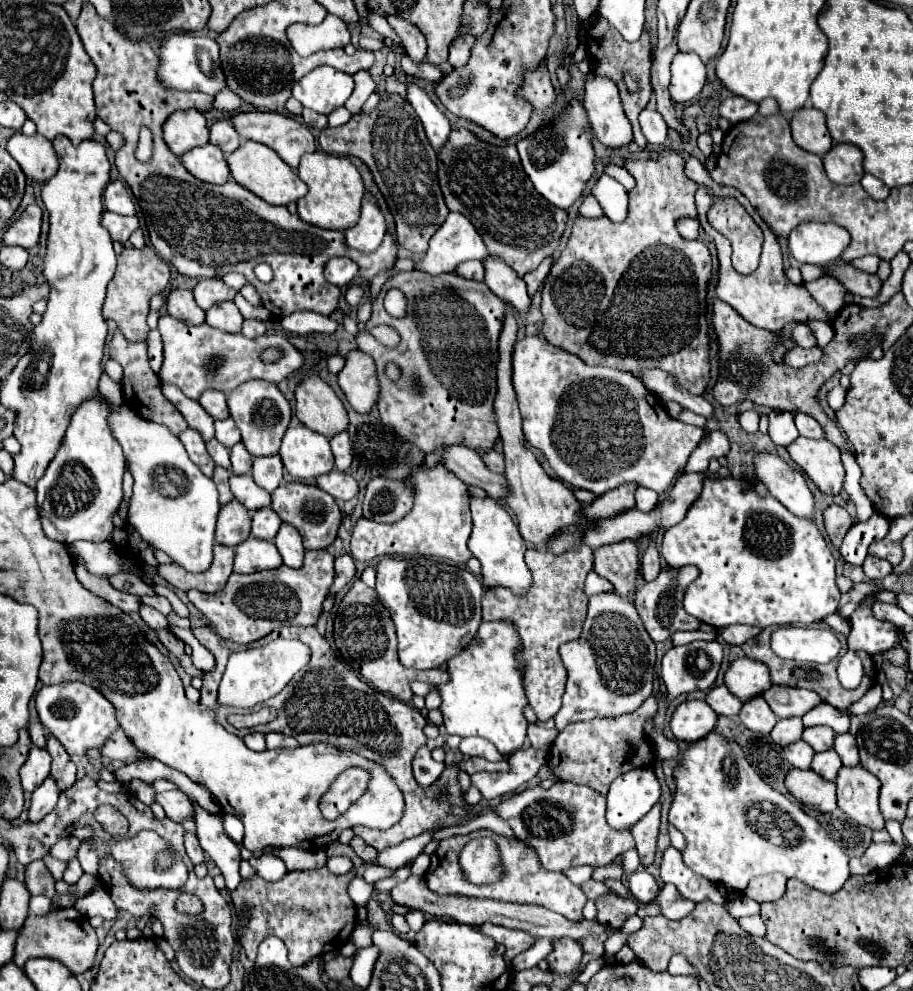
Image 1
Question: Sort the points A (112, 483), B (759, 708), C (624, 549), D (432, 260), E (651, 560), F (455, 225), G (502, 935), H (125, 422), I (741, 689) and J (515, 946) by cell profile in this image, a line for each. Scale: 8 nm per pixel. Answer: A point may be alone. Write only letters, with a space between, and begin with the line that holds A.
A
B
C
D F
E
G J
H
I

